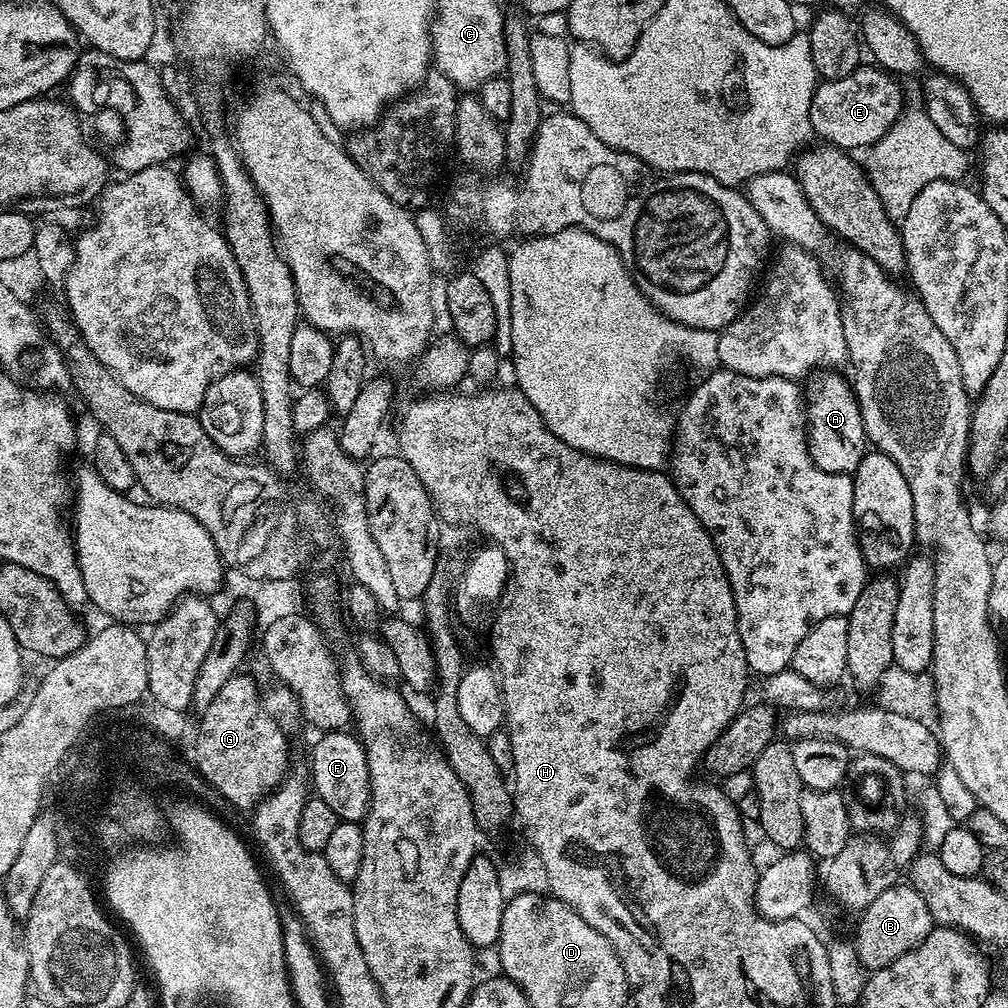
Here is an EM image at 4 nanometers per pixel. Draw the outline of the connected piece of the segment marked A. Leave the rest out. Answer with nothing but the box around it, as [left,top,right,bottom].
[806,370,870,474]

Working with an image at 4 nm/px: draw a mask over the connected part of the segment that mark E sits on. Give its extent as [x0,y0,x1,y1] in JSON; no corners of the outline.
[809,66,906,150]

